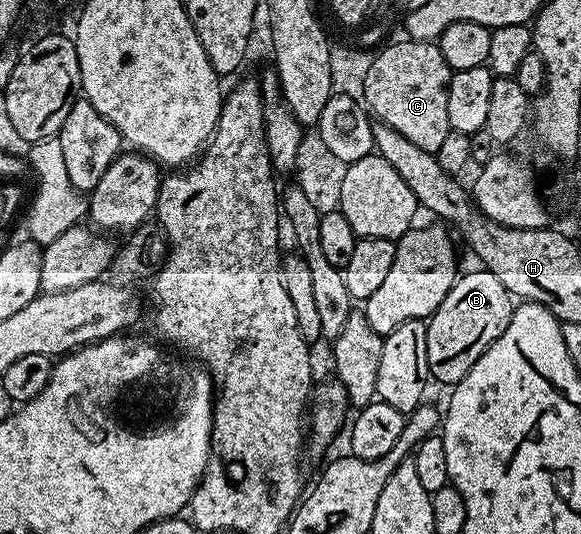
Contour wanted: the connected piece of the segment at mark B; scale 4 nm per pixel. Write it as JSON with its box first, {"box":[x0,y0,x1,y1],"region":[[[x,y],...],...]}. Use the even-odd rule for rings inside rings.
{"box":[426,270,513,386],"region":[[[486,270],[467,272],[456,279],[454,286],[445,294],[445,302],[426,321],[427,361],[431,371],[430,379],[439,384],[454,386],[485,354],[485,350],[509,326],[513,311],[512,294]]]}

